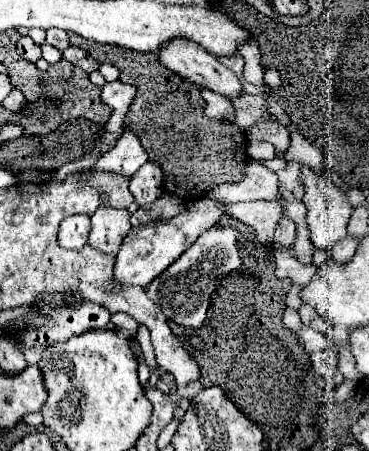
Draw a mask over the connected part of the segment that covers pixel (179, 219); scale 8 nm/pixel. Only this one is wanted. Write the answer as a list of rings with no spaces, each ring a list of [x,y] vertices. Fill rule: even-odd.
[[[198,199],[194,207],[182,209],[172,219],[152,221],[146,225],[132,227],[124,237],[114,265],[114,283],[116,285],[140,285],[146,287],[154,277],[158,277],[170,263],[174,263],[190,245],[196,241],[196,235],[218,223],[224,213],[224,203],[214,203],[210,199]]]

